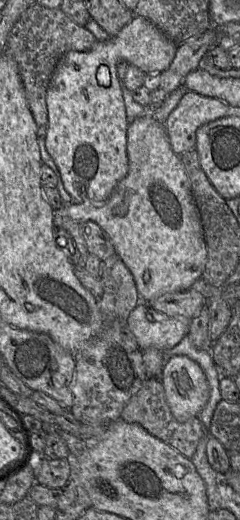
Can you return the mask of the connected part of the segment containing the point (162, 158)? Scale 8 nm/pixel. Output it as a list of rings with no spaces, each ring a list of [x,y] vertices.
[[[152,114],[136,118],[128,125],[127,154],[128,172],[103,205],[64,205],[74,221],[93,221],[107,233],[131,272],[141,301],[150,302],[166,293],[187,291],[202,278],[207,247],[189,177],[180,156],[171,149],[164,125]]]

